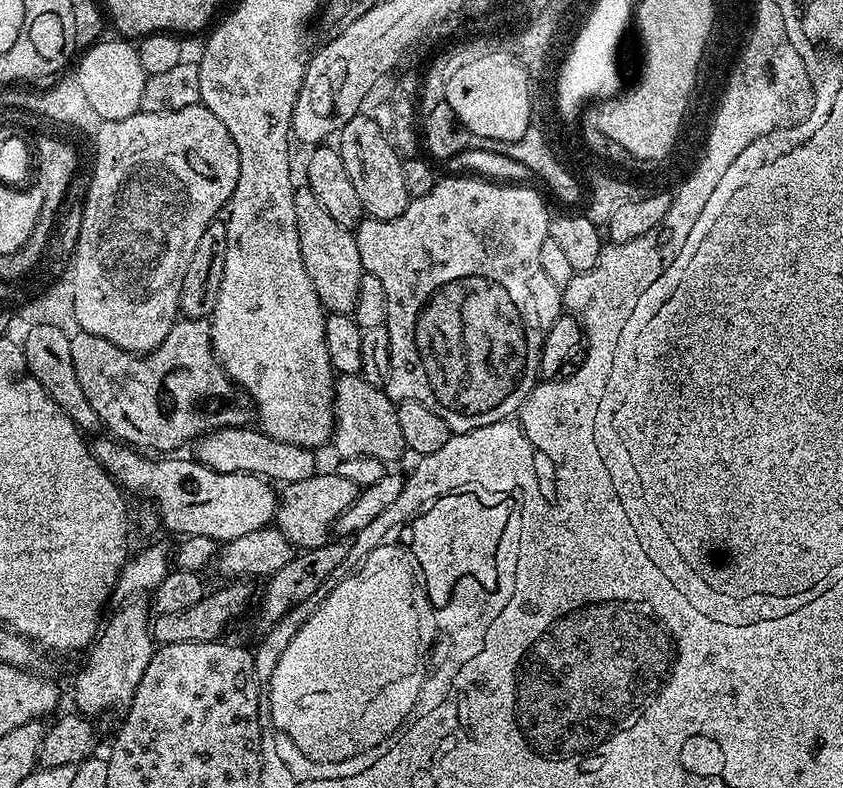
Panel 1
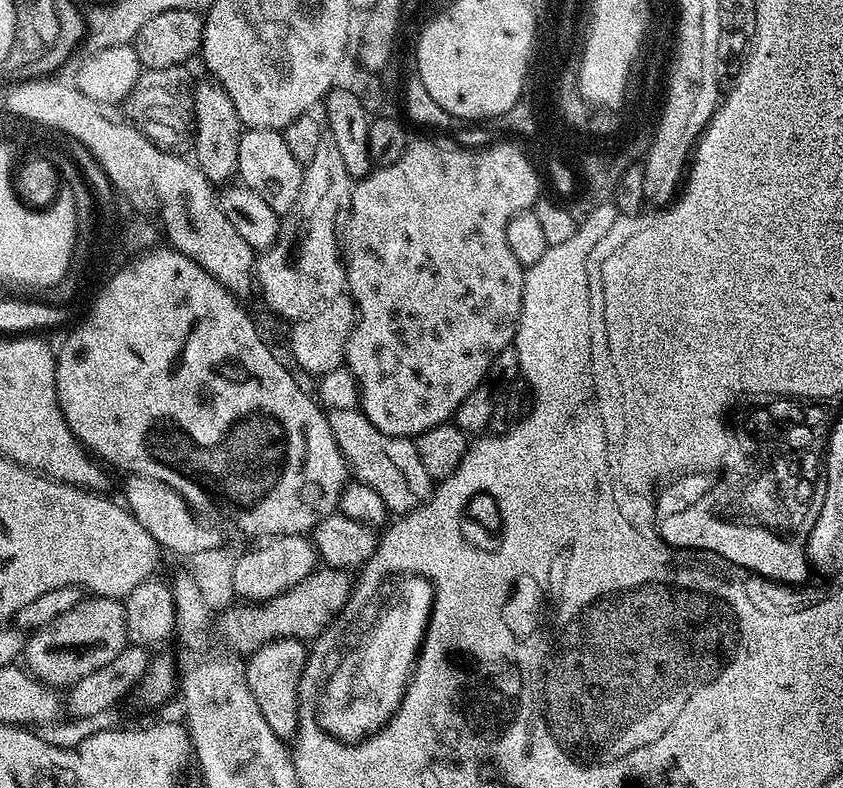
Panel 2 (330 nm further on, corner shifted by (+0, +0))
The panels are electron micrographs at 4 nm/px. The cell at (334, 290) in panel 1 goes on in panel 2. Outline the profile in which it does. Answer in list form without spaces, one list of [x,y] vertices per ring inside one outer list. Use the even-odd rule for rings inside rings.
[[[248,128],[241,131],[238,142],[238,180],[243,187],[254,190],[277,214],[289,212],[302,190],[304,169],[290,154],[283,131],[274,128]]]

